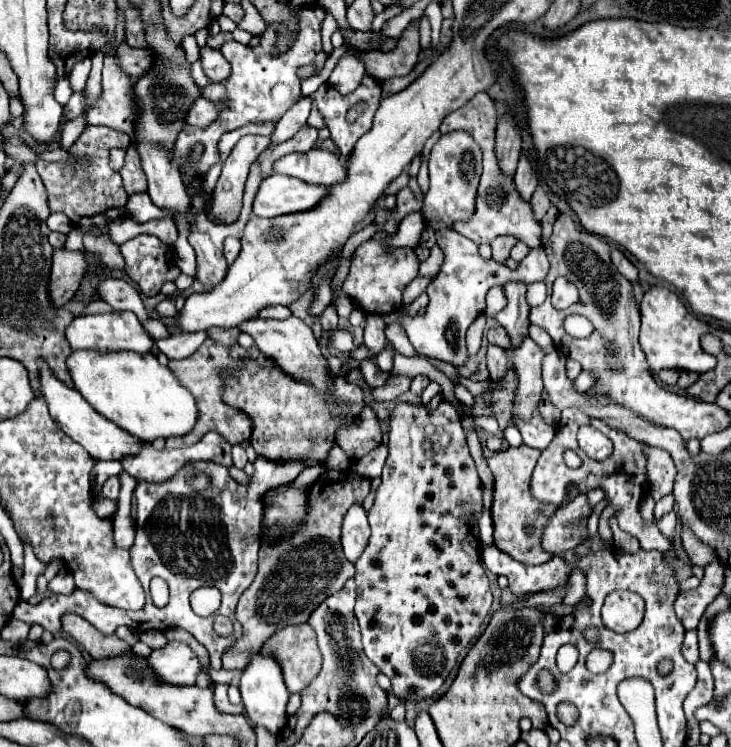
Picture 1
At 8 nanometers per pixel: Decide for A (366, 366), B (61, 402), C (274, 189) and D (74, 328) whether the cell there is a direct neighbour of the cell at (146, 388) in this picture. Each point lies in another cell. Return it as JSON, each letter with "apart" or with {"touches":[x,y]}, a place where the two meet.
{"A":"apart","B":{"touches":[104,415]},"C":"apart","D":{"touches":[113,351]}}

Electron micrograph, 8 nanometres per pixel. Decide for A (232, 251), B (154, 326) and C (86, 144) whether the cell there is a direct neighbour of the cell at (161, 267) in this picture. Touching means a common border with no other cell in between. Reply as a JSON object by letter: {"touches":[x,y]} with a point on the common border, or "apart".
{"A":"apart","B":"apart","C":{"touches":[122,257]}}

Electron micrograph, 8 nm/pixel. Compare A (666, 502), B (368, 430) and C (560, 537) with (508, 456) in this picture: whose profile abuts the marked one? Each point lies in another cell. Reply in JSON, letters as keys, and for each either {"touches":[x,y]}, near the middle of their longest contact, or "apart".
{"A":"apart","B":"apart","C":{"touches":[543,532]}}

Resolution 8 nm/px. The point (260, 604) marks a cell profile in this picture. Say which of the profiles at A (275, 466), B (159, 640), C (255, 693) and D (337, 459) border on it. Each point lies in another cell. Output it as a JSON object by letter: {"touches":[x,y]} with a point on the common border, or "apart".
{"A":{"touches":[249,585]},"B":"apart","C":{"touches":[250,656]},"D":{"touches":[337,470]}}

